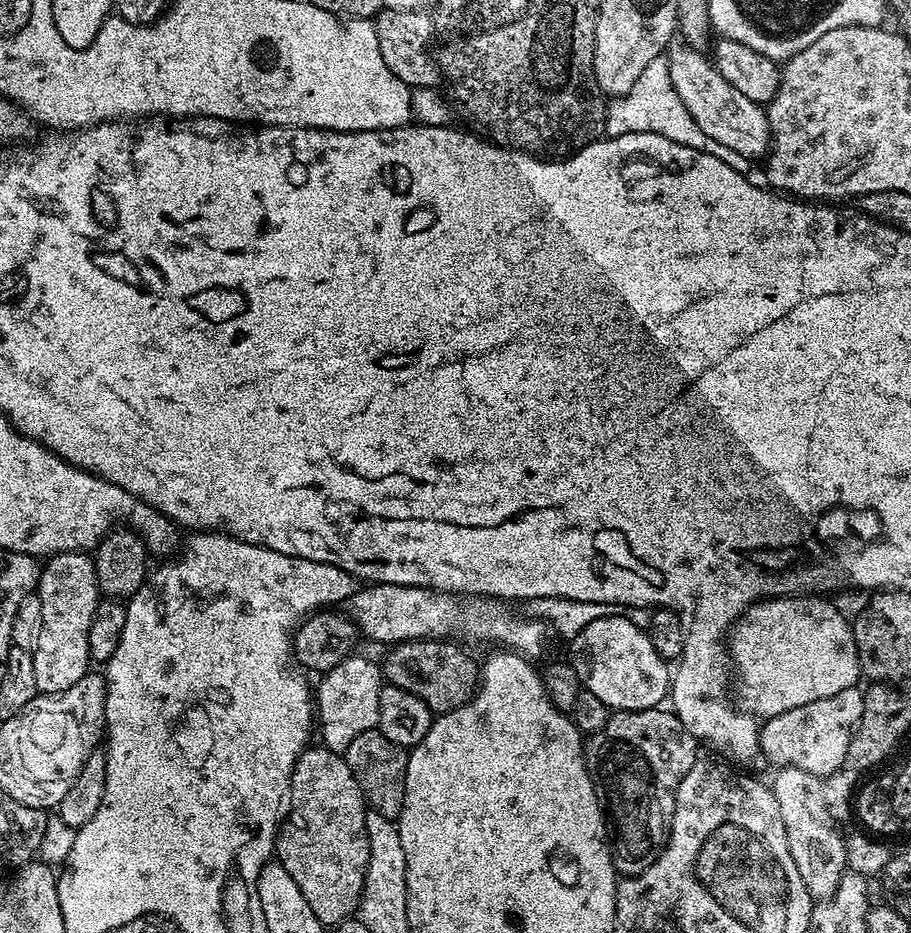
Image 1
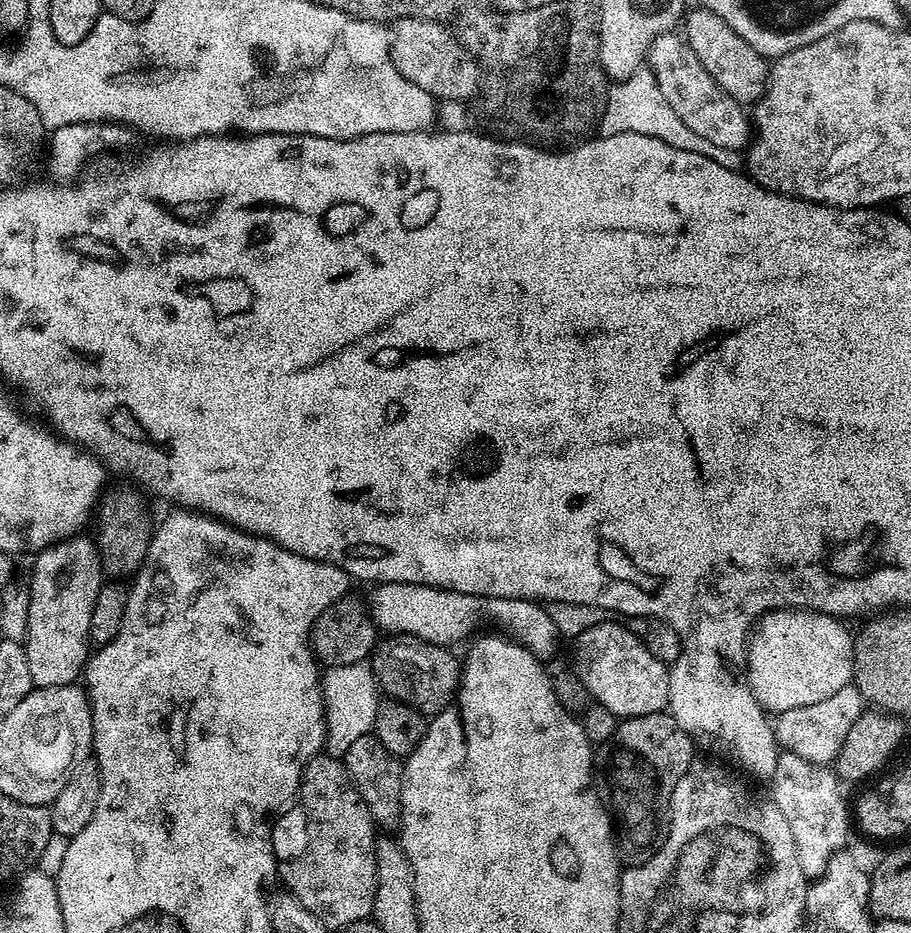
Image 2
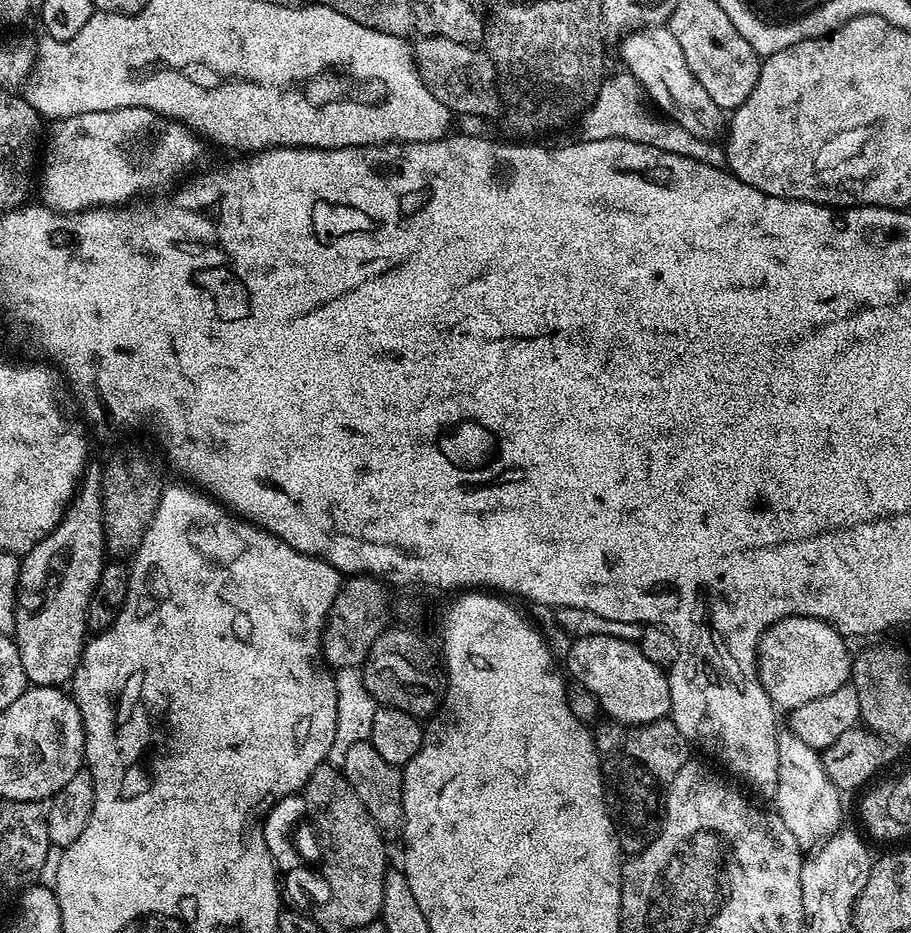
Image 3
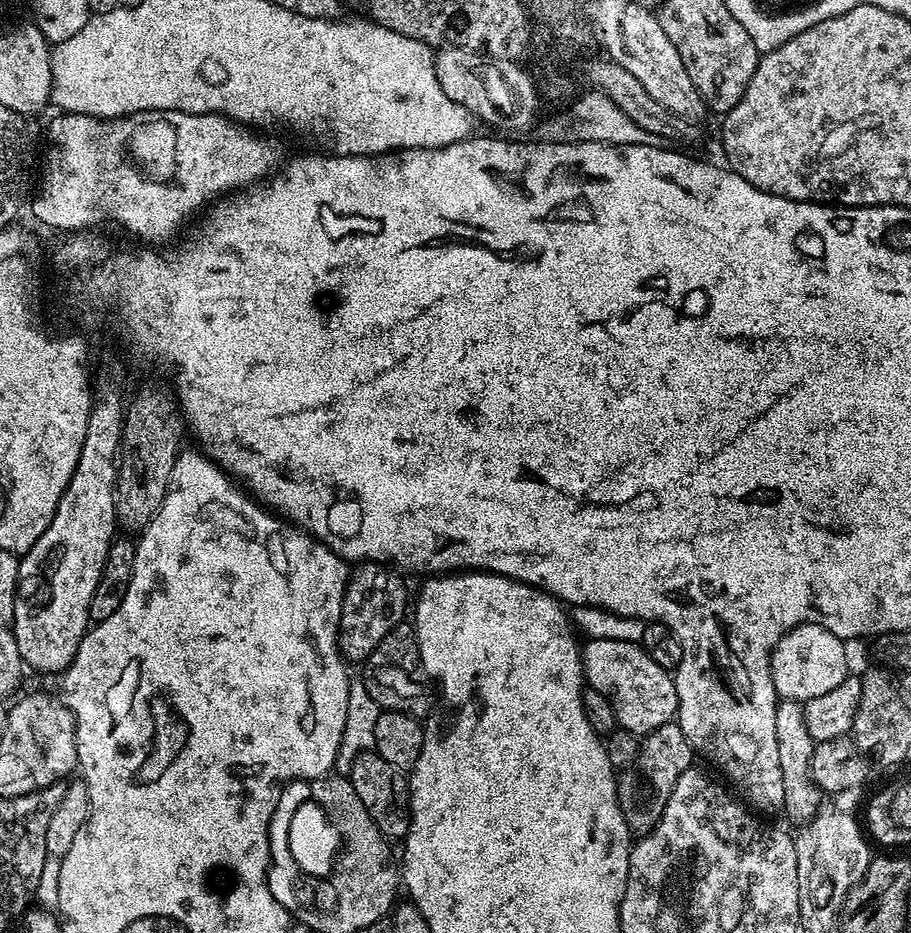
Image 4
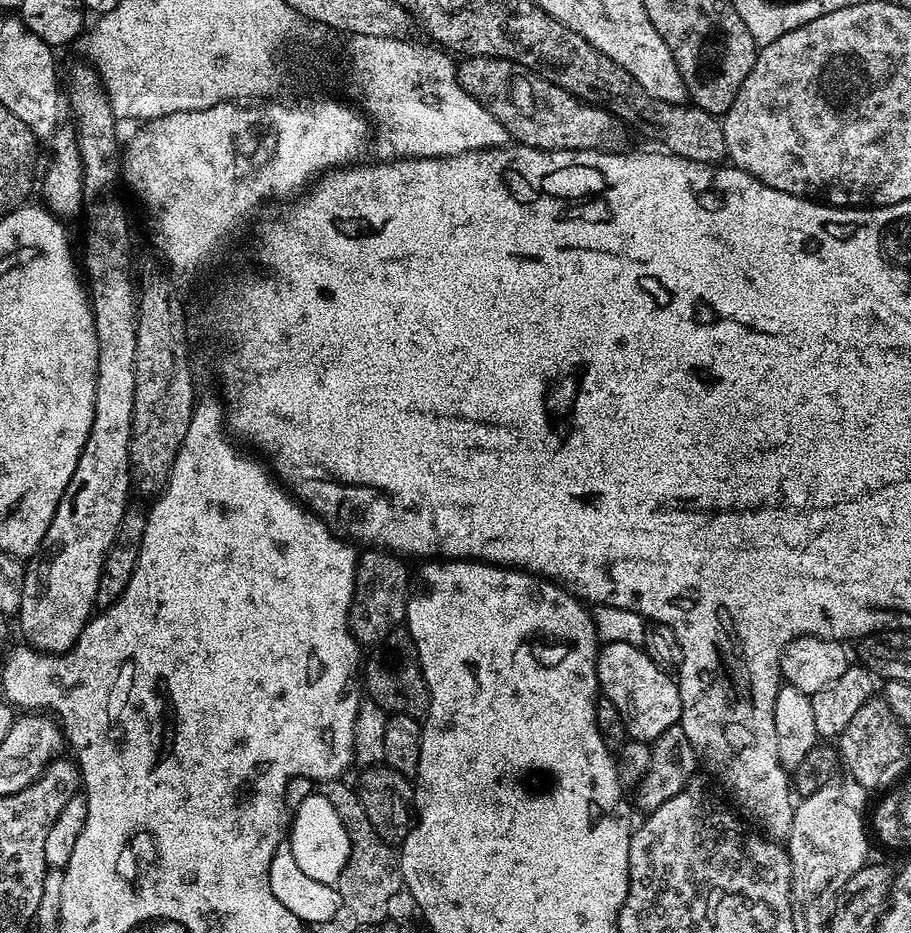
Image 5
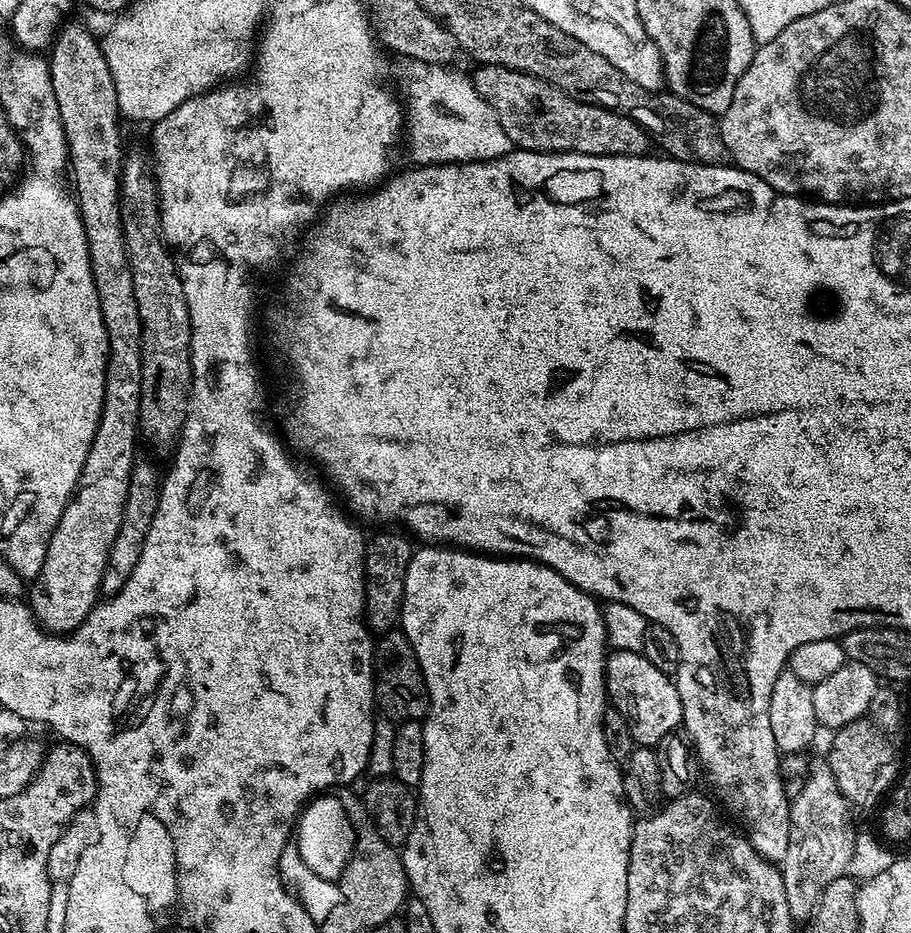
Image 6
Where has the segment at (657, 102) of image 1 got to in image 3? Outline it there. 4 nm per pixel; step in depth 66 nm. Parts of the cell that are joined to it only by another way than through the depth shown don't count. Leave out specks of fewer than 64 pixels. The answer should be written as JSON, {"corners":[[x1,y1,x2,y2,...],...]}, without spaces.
{"corners":[[621,70,617,76,609,75,598,90,596,100,585,110,578,121,580,140,629,140,657,148,670,154,682,154,686,158,694,158,698,162,712,164,715,168,724,168,726,152,719,143,703,140,690,130,686,130,677,120,661,114,650,107,641,84,627,70]]}

